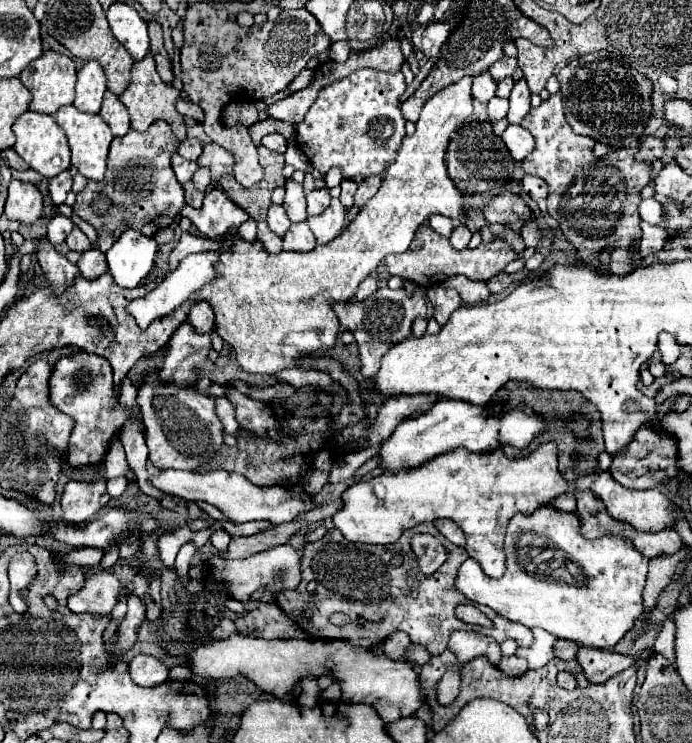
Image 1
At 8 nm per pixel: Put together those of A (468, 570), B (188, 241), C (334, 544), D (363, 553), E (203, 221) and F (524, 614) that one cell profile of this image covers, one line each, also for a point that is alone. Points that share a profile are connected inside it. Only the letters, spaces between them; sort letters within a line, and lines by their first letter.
A F
B
C D
E

